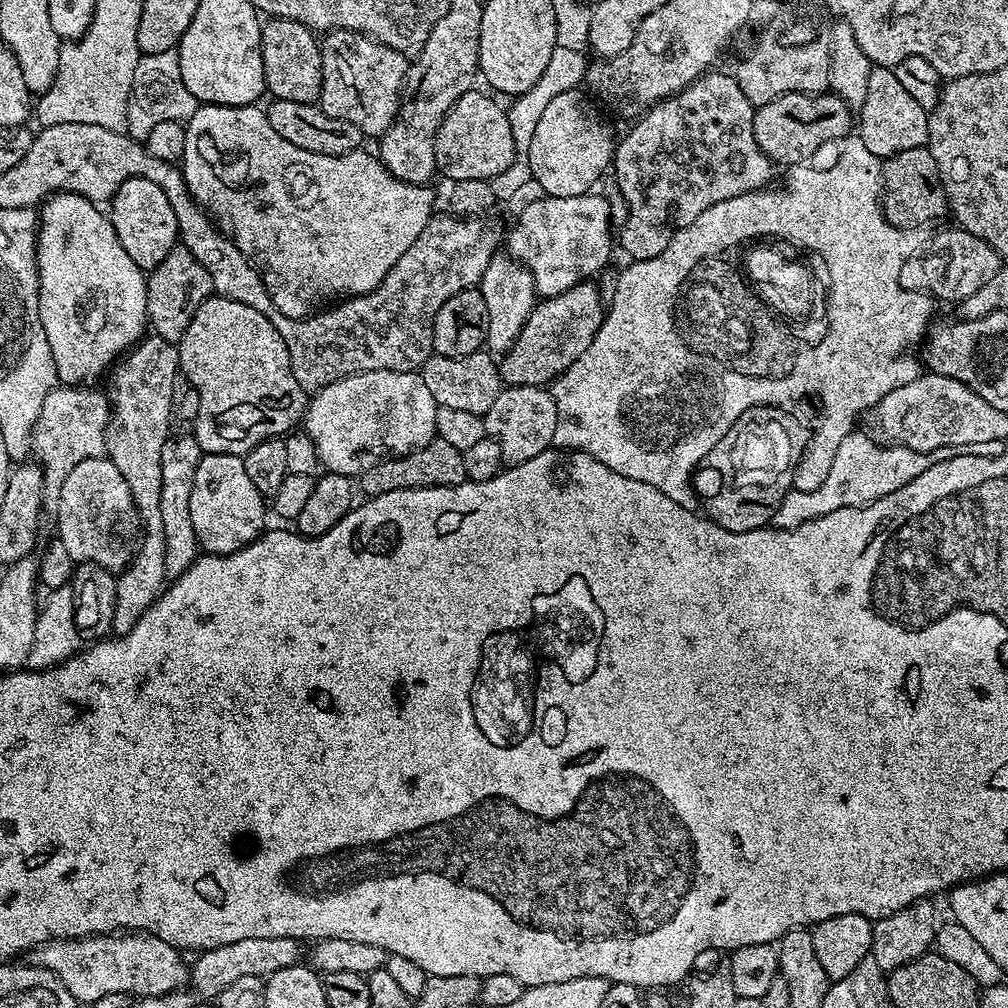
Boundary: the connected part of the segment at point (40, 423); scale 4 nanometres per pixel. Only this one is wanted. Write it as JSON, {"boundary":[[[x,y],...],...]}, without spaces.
{"boundary":[[[57,386],[46,394],[42,410],[32,427],[31,455],[44,471],[44,499],[56,501],[62,494],[62,482],[70,470],[86,458],[104,456],[104,431],[108,429],[110,405],[103,391],[95,392],[92,386]]]}

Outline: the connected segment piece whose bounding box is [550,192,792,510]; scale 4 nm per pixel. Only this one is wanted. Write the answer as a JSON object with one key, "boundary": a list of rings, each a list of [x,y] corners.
{"boundary":[[[747,192],[738,194],[738,198],[726,198],[726,202],[714,202],[714,206],[710,206],[710,210],[702,210],[690,226],[678,230],[662,254],[645,260],[632,260],[629,268],[621,270],[594,342],[590,342],[582,355],[550,385],[558,412],[552,439],[557,449],[590,454],[598,463],[610,466],[614,474],[646,482],[646,486],[662,490],[664,498],[674,498],[674,502],[686,509],[697,507],[696,492],[691,484],[692,471],[724,444],[724,435],[733,431],[742,413],[755,401],[784,401],[784,382],[780,379],[780,384],[768,384],[768,388],[764,388],[764,376],[732,375],[732,372],[723,371],[708,360],[685,351],[675,332],[672,332],[672,320],[669,320],[672,293],[676,284],[682,284],[682,296],[692,296],[692,284],[700,280],[702,268],[708,266],[700,262],[708,256],[722,258],[724,262],[734,258],[732,276],[741,280],[740,286],[745,291],[753,291],[756,279],[754,272],[749,270],[748,254],[738,252],[738,248],[724,248],[740,237],[756,239],[752,232],[758,238],[780,238],[784,232],[792,232],[792,220],[776,208],[776,196],[764,196],[764,200],[760,200],[760,196]]]}

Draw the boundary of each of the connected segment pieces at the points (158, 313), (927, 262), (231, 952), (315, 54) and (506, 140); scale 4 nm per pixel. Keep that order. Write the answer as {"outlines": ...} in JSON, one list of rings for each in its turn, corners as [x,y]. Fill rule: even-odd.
{"outlines":[[[[177,246],[170,250],[170,254],[166,254],[166,258],[162,258],[162,262],[158,262],[156,268],[147,273],[146,279],[148,282],[146,310],[148,311],[148,323],[151,331],[155,335],[161,336],[166,342],[179,345],[182,334],[186,334],[186,326],[190,326],[190,318],[194,318],[194,310],[198,310],[198,306],[202,306],[202,302],[206,302],[209,296],[213,295],[210,274],[190,254],[190,250],[186,250],[183,246]]],[[[951,227],[931,237],[926,248],[928,257],[924,260],[924,276],[928,279],[927,291],[937,301],[962,302],[970,298],[970,294],[982,290],[982,286],[986,286],[986,282],[990,282],[990,278],[998,274],[1002,261],[996,250],[986,242],[982,242],[982,238],[970,234],[962,227]]],[[[242,938],[242,942],[226,942],[222,946],[203,949],[196,961],[190,964],[190,989],[196,996],[211,1001],[220,996],[226,986],[238,978],[267,978],[278,970],[301,963],[301,941],[294,938]]],[[[269,19],[260,29],[264,86],[269,97],[316,104],[322,90],[322,54],[317,33],[302,22]]],[[[487,91],[462,94],[446,114],[434,142],[436,171],[448,182],[458,180],[491,181],[516,161],[516,143],[505,105]]]]}

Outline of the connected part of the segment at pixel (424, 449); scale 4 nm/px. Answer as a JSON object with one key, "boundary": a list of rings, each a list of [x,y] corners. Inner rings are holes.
{"boundary":[[[442,439],[431,440],[426,446],[422,446],[413,452],[407,452],[405,456],[389,456],[377,459],[369,468],[365,468],[358,477],[358,488],[364,491],[365,497],[378,494],[390,494],[390,490],[410,490],[411,488],[457,488],[468,480],[466,474],[466,462],[464,454],[459,452],[450,442]]]}

